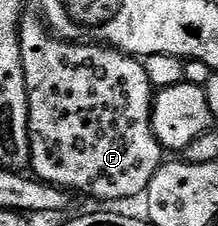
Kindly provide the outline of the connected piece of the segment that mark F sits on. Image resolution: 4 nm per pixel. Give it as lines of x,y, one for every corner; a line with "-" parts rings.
39,16
30,17
20,23
20,50
28,92
31,172
57,189
85,193
100,201
128,201
139,193
147,194
148,184
166,160
166,150
154,135
154,90
143,60
110,45
65,41
53,35

